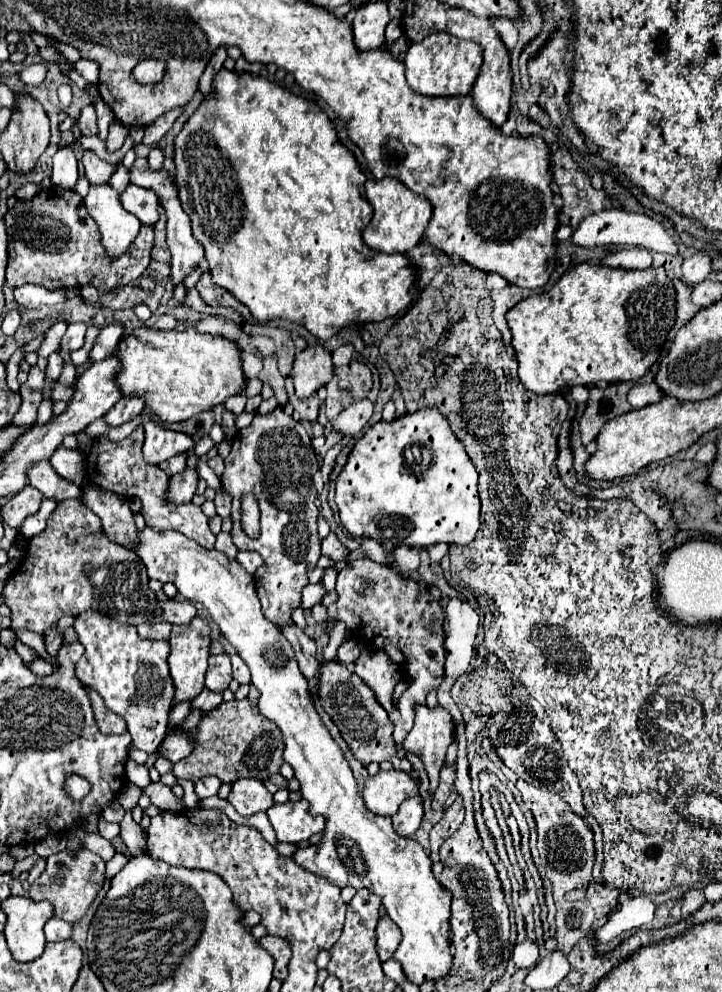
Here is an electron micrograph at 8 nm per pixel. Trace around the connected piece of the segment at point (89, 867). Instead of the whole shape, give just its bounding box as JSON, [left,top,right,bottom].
[29,849,105,925]

